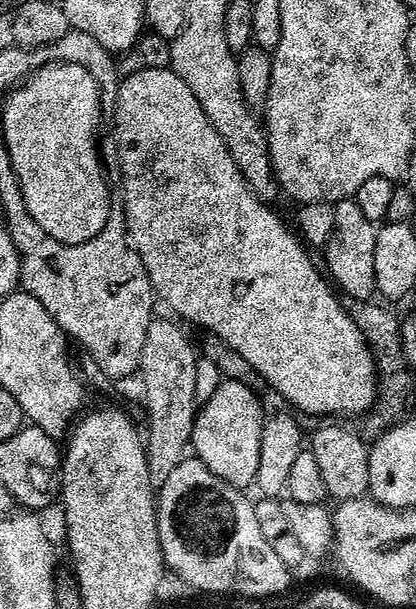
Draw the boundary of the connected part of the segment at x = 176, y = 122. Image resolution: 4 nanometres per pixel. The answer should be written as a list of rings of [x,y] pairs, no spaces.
[[[170,67],[139,70],[135,74],[124,77],[118,83],[115,107],[117,107],[117,160],[121,163],[121,188],[125,191],[125,208],[123,207],[125,228],[129,231],[129,243],[137,251],[147,270],[156,299],[160,303],[162,300],[171,311],[178,312],[183,319],[205,328],[201,330],[206,333],[223,338],[223,342],[227,342],[231,350],[243,354],[243,358],[251,362],[251,366],[261,376],[262,381],[268,387],[275,389],[292,407],[294,404],[298,408],[296,409],[298,413],[310,412],[313,416],[325,416],[321,418],[345,418],[341,416],[353,416],[356,412],[367,413],[379,396],[379,364],[375,359],[374,349],[373,352],[369,349],[370,341],[359,330],[359,326],[355,326],[355,322],[345,311],[344,303],[340,299],[337,301],[338,293],[331,287],[322,269],[320,267],[317,269],[313,265],[312,258],[305,253],[306,245],[299,239],[298,233],[290,225],[289,229],[269,209],[270,205],[249,187],[239,166],[235,166],[235,158],[231,158],[223,138],[215,130],[215,126],[211,126],[207,114],[203,114],[203,106],[199,106],[199,98],[191,94],[191,86],[187,86],[187,82],[176,76]]]

